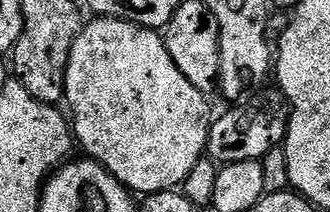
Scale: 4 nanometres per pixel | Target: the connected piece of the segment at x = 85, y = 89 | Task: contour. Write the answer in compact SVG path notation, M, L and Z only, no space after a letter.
M97 17L81 29L74 40L66 68L64 97L72 109L70 126L75 141L91 161L105 166L129 191L147 196L183 187L190 170L205 157L208 148L208 101L206 95L182 72L170 56L163 37L155 30L124 22L120 18Z

